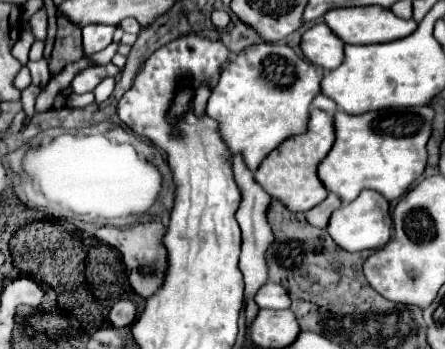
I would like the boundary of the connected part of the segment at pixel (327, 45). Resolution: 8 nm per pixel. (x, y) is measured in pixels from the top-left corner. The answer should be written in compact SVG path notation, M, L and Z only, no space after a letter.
M317 21L309 31L303 33L301 51L307 61L327 71L339 67L343 61L343 41L335 37L323 21Z

